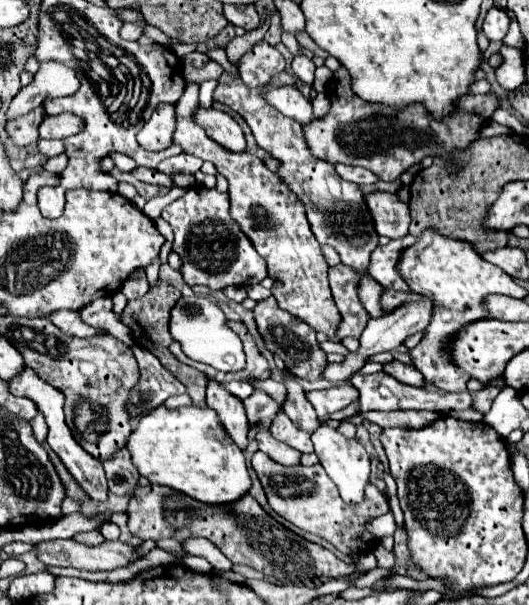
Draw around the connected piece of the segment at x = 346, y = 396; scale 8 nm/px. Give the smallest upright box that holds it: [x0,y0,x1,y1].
[307,383,359,417]

